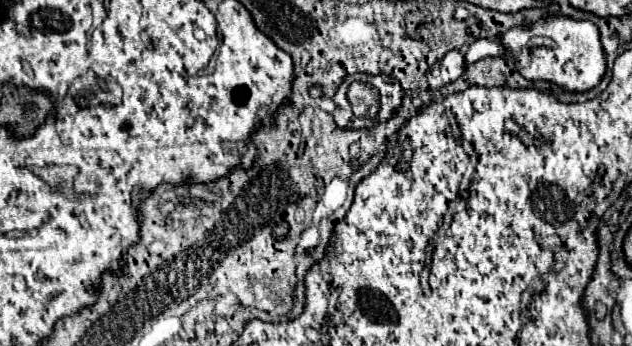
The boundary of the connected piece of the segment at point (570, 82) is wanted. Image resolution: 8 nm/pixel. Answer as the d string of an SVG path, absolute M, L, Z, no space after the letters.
M543 16L531 28L515 26L511 30L499 34L497 39L505 46L508 53L515 54L521 46L529 44L531 36L535 36L535 34L549 36L555 42L555 48L547 48L547 46L529 48L529 56L531 56L529 66L518 69L524 78L549 80L569 92L585 92L585 90L595 88L601 82L601 78L605 74L605 52L603 52L601 40L599 40L599 28L593 22L573 20L569 16Z

